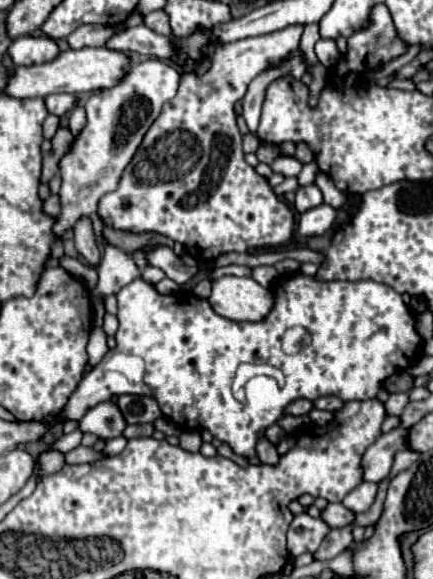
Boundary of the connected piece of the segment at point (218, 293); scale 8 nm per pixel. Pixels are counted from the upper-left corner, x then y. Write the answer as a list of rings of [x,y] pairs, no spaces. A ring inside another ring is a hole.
[[[225,275],[213,283],[211,307],[231,321],[263,321],[275,303],[275,293],[251,277]]]

